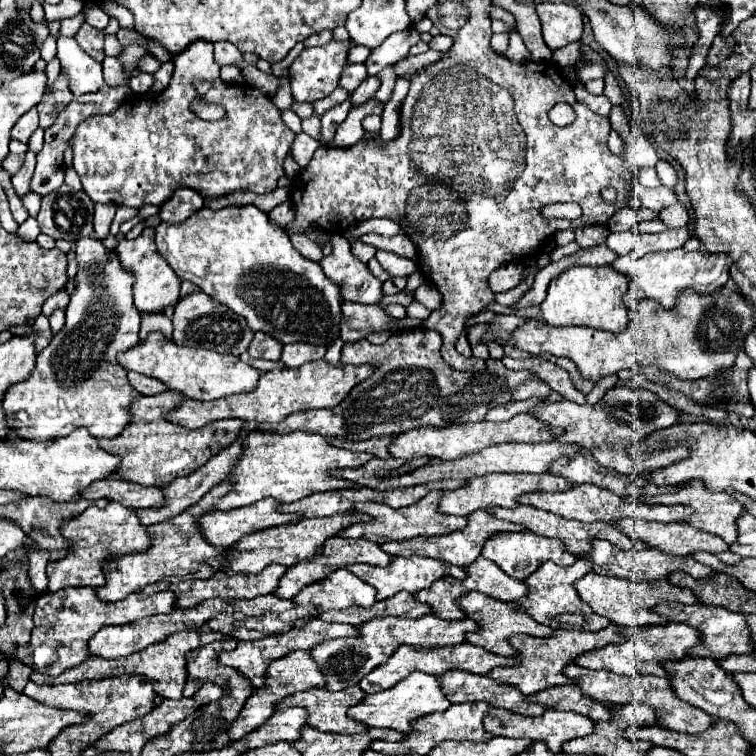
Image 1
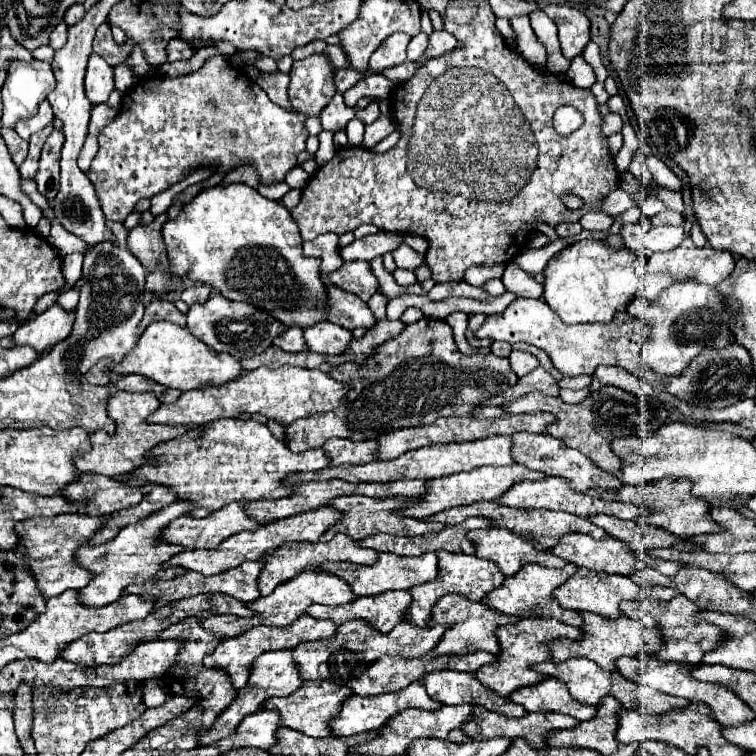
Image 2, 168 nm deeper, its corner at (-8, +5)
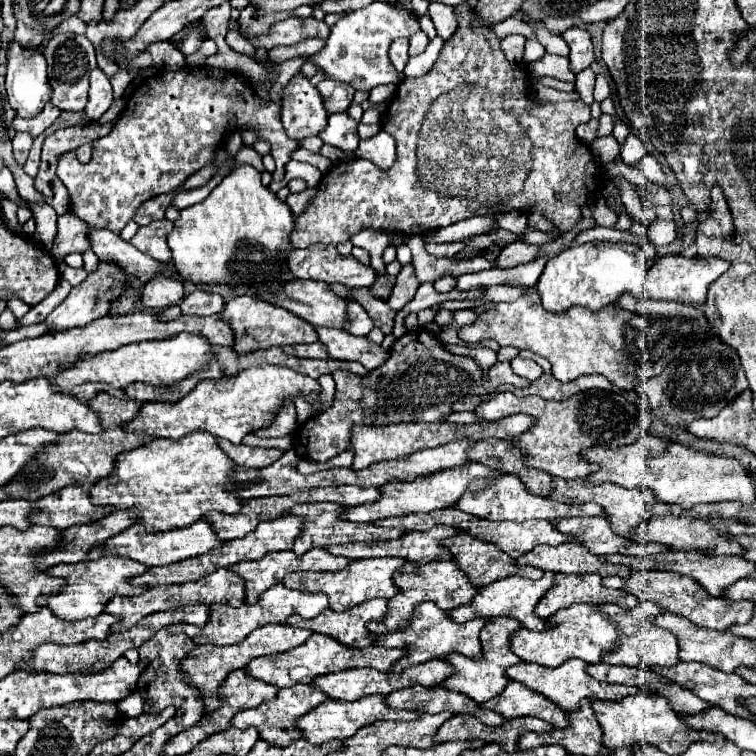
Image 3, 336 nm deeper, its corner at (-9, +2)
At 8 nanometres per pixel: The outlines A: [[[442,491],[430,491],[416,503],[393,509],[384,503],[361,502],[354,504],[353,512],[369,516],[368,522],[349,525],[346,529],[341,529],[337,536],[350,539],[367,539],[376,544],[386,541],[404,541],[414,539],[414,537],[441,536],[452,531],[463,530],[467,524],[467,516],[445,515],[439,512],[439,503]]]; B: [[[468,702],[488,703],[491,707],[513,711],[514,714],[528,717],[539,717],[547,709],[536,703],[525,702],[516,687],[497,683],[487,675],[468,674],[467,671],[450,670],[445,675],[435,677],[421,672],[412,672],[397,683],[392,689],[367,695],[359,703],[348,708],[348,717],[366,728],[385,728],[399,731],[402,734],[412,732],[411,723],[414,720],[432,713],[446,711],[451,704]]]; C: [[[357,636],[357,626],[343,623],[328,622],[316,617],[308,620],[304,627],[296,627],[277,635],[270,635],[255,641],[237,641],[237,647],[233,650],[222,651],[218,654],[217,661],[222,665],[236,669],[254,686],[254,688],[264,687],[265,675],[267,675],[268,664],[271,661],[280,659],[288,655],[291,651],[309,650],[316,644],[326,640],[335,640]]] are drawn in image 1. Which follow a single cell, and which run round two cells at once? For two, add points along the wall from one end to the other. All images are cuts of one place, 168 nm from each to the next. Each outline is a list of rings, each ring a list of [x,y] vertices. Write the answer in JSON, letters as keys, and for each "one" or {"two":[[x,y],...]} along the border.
{"A":"one","B":{"two":[[437,677],[439,688],[450,704]]},"C":"one"}

